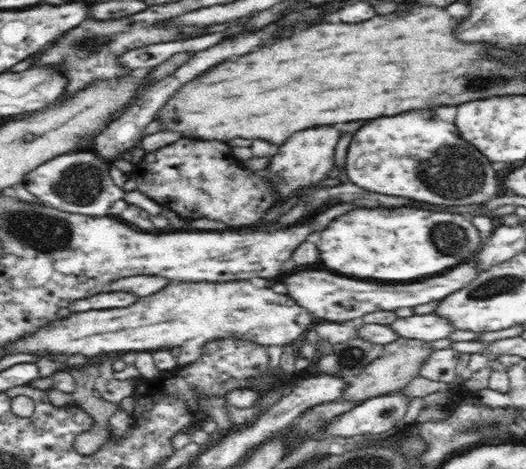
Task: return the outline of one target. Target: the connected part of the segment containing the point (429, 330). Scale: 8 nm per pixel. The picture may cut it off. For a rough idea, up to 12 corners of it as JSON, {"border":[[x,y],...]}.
{"border":[[434,314],[397,318],[388,326],[400,338],[424,342],[454,331]]}

